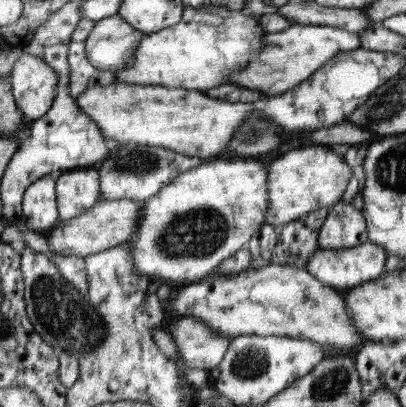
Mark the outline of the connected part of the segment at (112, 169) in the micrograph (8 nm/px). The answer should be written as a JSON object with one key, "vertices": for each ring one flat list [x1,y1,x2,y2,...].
{"vertices":[[134,142,129,145,124,144,122,149,114,151,114,155,106,158,100,167,103,200,126,198,144,202,164,189,174,178,178,178,185,171,200,166,202,161,205,159,187,156,163,147,138,145]]}

